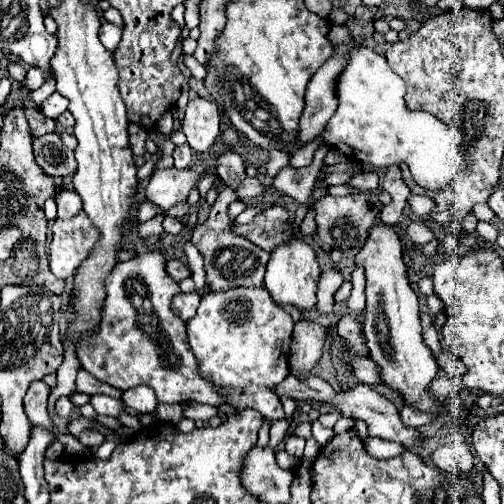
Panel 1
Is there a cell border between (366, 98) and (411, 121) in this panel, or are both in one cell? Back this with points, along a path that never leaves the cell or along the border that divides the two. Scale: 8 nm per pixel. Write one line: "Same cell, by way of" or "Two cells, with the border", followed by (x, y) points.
Same cell, by way of (389, 115)

